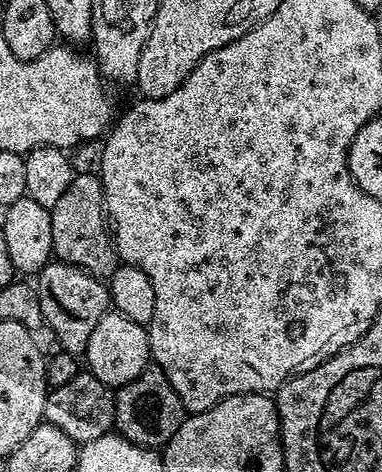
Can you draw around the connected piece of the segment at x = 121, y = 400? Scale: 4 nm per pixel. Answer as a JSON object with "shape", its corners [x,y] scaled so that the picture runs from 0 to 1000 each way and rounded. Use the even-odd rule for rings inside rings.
{"shape":[[[406,773],[387,775],[380,786],[361,790],[361,799],[351,799],[351,807],[312,822],[301,831],[301,841],[301,911],[366,947],[427,949],[450,932],[455,917],[479,900],[487,886],[466,833],[455,833],[435,790],[424,790],[424,782]]]}

